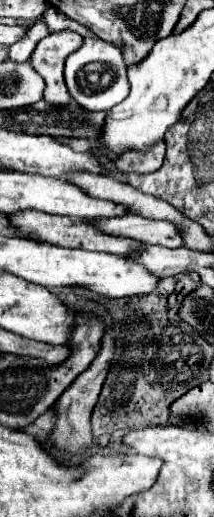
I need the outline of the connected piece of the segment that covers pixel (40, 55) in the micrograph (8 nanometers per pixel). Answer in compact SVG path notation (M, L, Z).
M59 31L59 33L51 33L47 35L45 39L41 39L35 47L35 51L31 53L31 67L43 77L45 81L45 93L43 93L43 101L51 101L51 105L69 105L71 103L71 97L69 97L69 91L67 91L67 85L65 85L65 79L63 79L63 63L65 63L65 57L73 51L77 51L81 47L83 39L81 35L77 35L75 31Z

